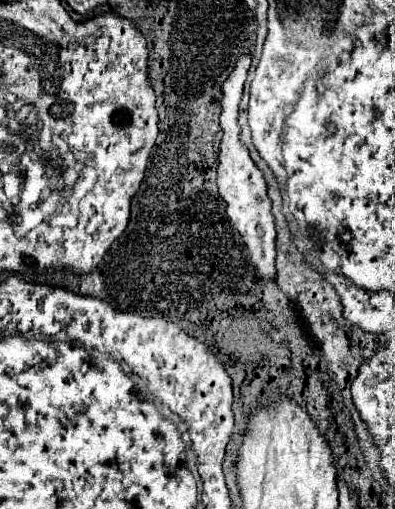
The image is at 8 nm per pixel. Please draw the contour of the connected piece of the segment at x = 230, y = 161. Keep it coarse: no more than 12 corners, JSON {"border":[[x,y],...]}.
{"border":[[252,55],[222,85],[218,195],[256,277],[276,281],[276,231],[260,169],[240,141]]}

